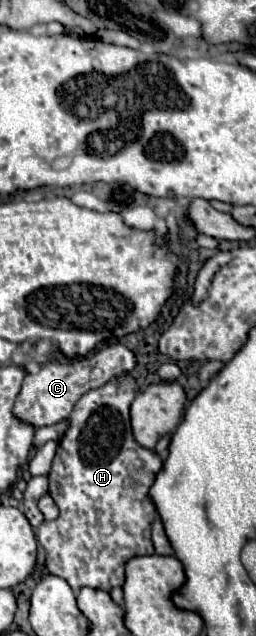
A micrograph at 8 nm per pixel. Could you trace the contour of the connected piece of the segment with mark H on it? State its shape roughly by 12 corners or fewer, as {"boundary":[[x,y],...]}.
{"boundary":[[129,374],[83,394],[47,474],[45,566],[109,592],[153,554],[163,460]]}

